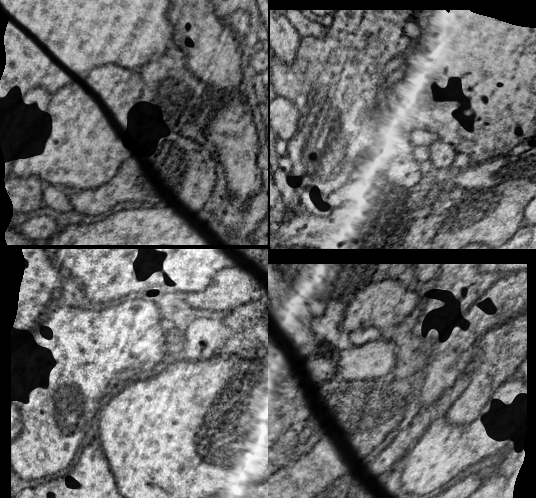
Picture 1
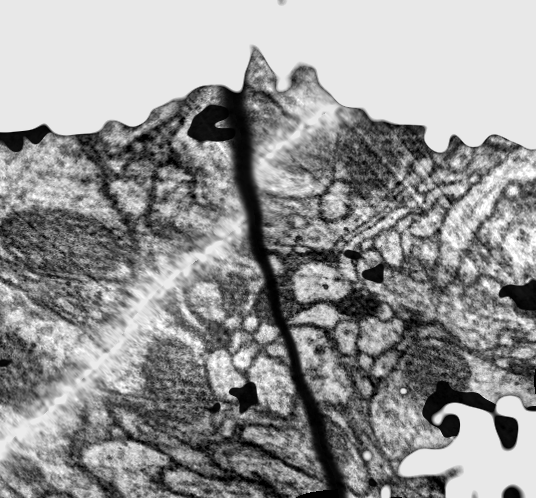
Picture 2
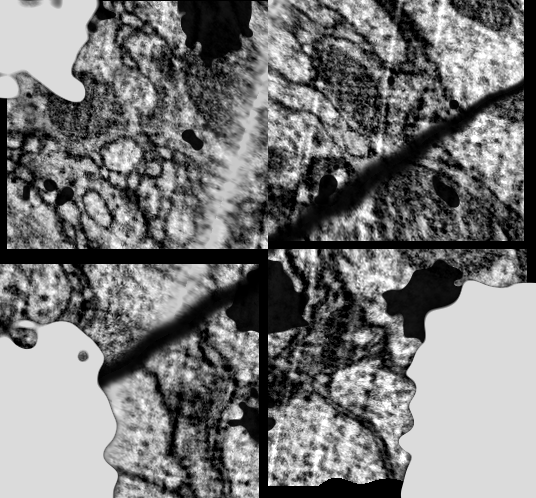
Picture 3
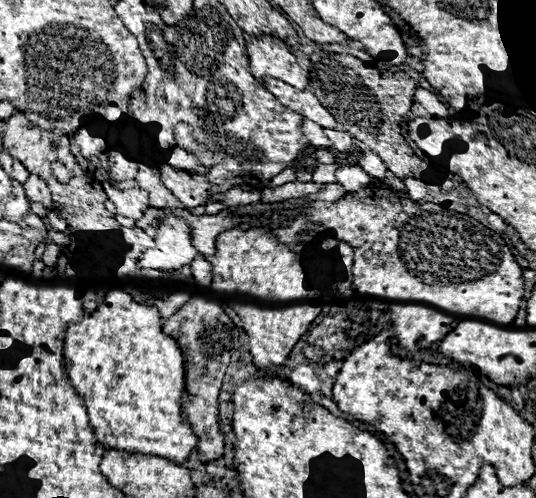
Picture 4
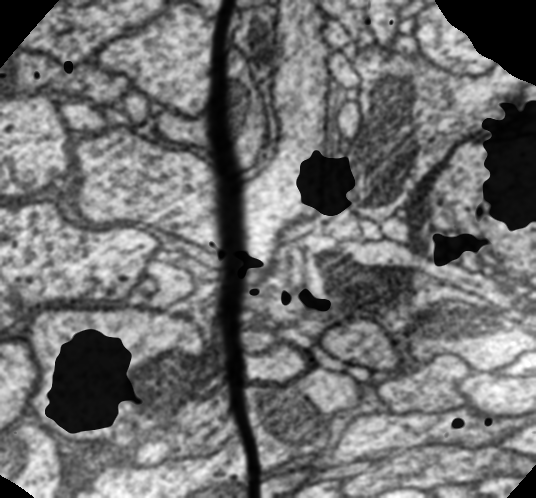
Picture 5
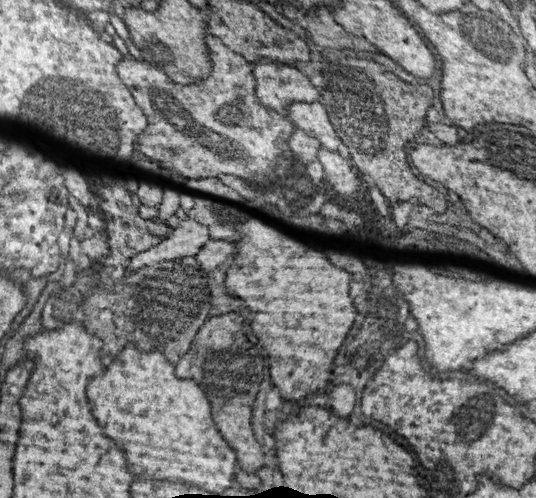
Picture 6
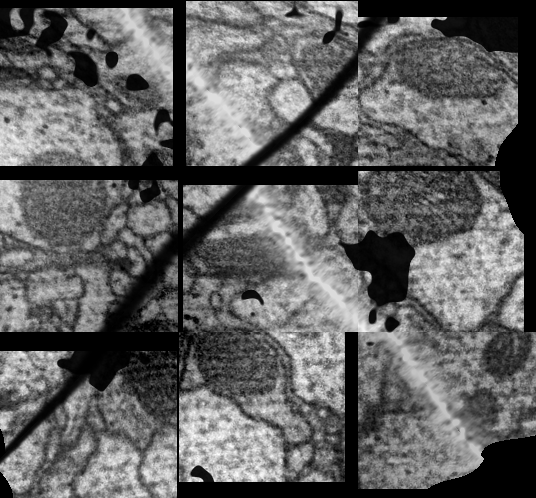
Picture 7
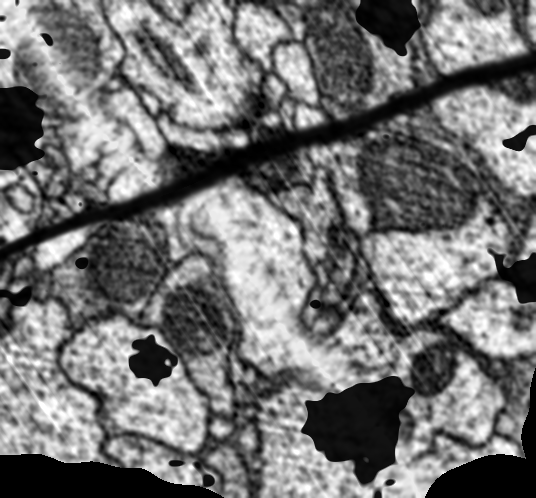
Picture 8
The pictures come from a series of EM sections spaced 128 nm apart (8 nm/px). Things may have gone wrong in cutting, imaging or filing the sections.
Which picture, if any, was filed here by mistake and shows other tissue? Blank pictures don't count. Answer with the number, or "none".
none

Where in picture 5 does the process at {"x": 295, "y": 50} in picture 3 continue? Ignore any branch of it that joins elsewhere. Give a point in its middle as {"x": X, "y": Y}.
{"x": 362, "y": 342}

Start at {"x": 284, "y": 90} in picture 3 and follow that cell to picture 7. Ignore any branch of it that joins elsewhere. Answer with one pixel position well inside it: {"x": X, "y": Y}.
{"x": 293, "y": 103}

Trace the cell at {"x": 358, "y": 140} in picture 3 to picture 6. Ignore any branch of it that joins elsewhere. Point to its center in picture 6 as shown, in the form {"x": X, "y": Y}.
{"x": 339, "y": 172}

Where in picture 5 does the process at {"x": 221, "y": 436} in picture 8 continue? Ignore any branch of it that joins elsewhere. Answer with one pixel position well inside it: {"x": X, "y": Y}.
{"x": 135, "y": 109}

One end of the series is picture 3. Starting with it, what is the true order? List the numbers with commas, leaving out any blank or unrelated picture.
3, 4, 6, 8, 7, 2, 1, 5

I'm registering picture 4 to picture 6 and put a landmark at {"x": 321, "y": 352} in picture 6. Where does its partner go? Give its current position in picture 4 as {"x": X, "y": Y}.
{"x": 295, "y": 337}

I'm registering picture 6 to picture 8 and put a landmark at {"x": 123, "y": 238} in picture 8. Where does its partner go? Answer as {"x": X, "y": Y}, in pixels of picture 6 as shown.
{"x": 157, "y": 285}

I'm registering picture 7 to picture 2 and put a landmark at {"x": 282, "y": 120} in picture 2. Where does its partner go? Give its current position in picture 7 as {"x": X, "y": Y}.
{"x": 225, "y": 391}

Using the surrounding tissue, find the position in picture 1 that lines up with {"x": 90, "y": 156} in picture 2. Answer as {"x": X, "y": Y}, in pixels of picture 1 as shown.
{"x": 153, "y": 368}

